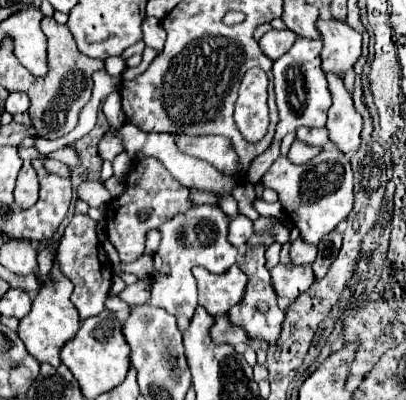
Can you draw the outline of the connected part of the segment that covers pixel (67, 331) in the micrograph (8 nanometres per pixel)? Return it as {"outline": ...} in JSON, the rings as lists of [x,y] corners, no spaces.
{"outline":[[[57,263],[51,271],[53,275],[53,285],[43,285],[41,291],[37,293],[35,301],[33,301],[33,307],[29,311],[29,315],[25,315],[21,321],[19,321],[19,339],[25,343],[27,347],[27,353],[33,355],[39,363],[49,363],[53,367],[59,367],[61,361],[59,361],[59,351],[61,347],[75,337],[75,333],[79,331],[81,327],[81,321],[79,321],[79,313],[75,309],[75,305],[71,303],[71,291],[73,291],[73,283],[63,277],[63,273],[59,271]]]}

